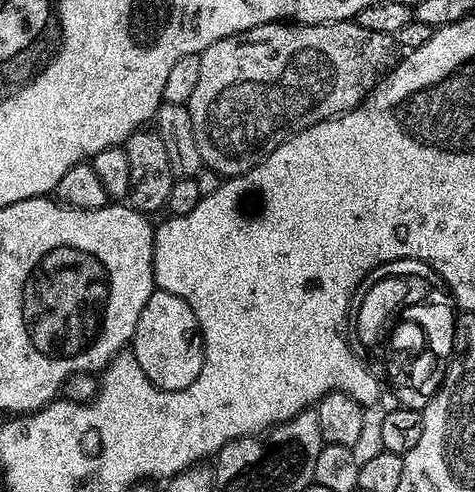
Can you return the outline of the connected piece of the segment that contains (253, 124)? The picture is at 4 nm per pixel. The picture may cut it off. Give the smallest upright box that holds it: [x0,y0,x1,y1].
[186,20,401,178]

